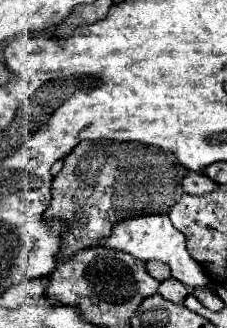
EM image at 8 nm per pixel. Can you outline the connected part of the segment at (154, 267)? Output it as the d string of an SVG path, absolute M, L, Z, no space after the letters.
M148 262L146 268L148 268L148 274L154 276L156 280L160 280L160 282L166 280L166 278L170 278L170 266L168 266L168 264L162 264L162 262Z

